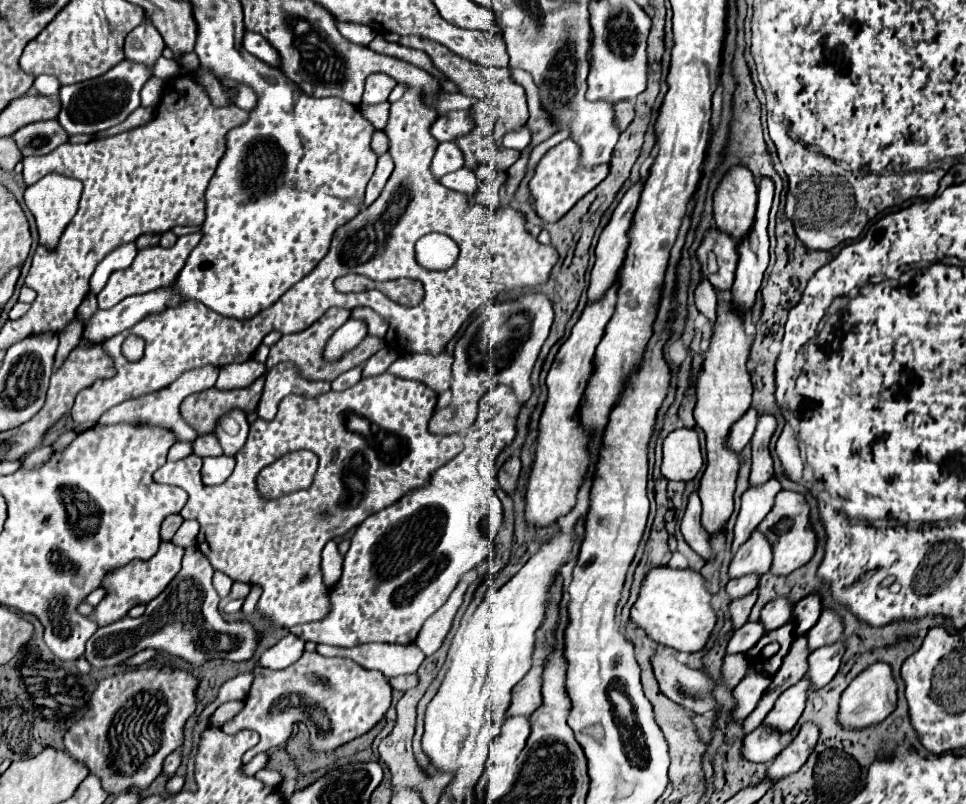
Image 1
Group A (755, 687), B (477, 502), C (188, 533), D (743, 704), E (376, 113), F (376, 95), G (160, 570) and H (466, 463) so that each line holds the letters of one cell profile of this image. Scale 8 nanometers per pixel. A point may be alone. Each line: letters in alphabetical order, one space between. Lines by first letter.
A D
B H
C
E
F
G

